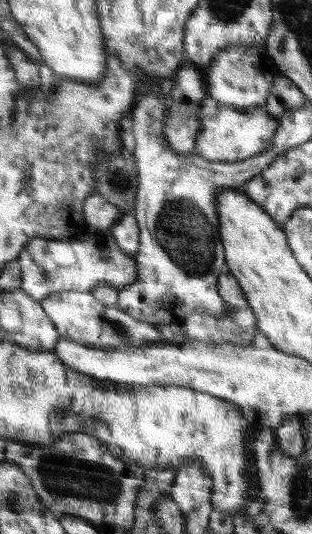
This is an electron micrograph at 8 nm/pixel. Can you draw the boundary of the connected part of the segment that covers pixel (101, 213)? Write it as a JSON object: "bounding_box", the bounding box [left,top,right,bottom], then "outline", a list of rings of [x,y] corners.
{"bounding_box":[84,194,119,233],"outline":[[[94,194],[84,200],[84,218],[89,230],[98,233],[119,222],[119,209],[102,194]]]}

